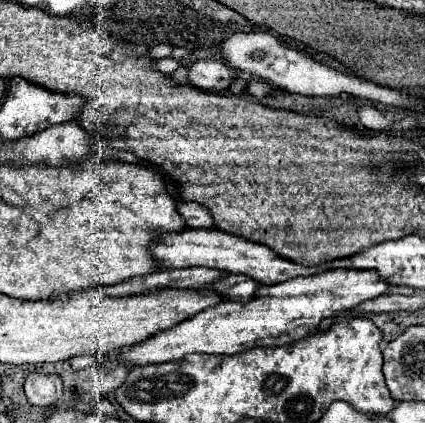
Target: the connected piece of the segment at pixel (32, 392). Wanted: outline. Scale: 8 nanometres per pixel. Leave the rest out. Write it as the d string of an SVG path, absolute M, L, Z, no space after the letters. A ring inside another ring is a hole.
M29 374L23 388L33 406L51 406L63 394L63 382L55 374Z

